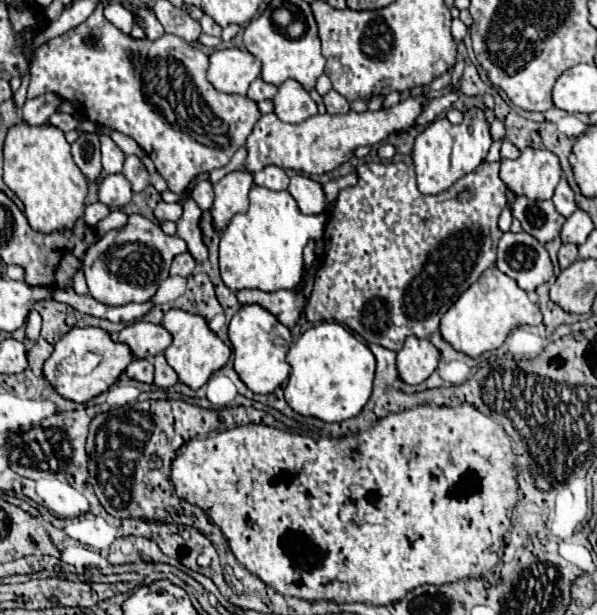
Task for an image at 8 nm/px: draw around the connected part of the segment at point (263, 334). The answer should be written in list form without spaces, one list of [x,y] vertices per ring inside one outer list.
[[[242,305],[230,319],[230,343],[234,347],[234,369],[246,387],[254,393],[272,393],[290,375],[290,365],[284,361],[294,337],[292,329],[286,329],[268,309],[262,305]]]

